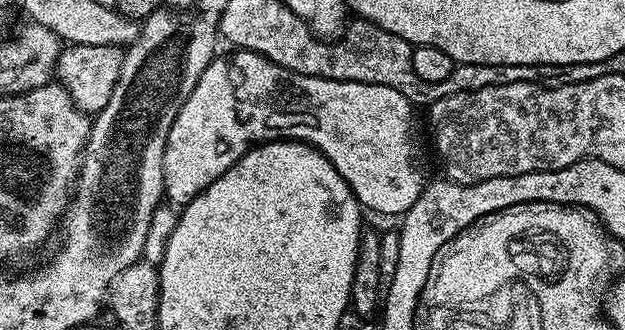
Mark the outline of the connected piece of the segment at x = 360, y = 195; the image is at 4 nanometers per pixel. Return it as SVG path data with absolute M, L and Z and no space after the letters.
M235 50L230 54L232 56L216 55L211 65L201 74L197 86L193 86L193 94L189 94L189 98L185 98L185 106L181 106L177 118L173 118L173 126L169 130L169 138L165 142L165 154L163 155L163 194L168 201L171 199L176 206L182 206L193 198L197 198L197 194L201 194L201 190L205 190L210 184L217 182L217 178L221 178L221 174L225 174L225 170L233 167L250 148L254 148L257 144L266 144L269 140L299 140L302 144L308 144L310 148L315 148L329 160L337 170L337 174L341 174L341 178L345 178L345 182L353 190L360 205L368 213L370 213L369 211L380 212L383 216L399 218L411 209L413 202L417 202L417 198L421 198L424 188L429 183L429 177L427 177L427 168L423 165L423 140L419 137L419 124L415 121L416 109L411 101L405 98L405 94L393 90L393 86L353 82L352 80L330 80L309 74L297 74L293 70L285 70L281 66L277 66L272 60L256 52Z

